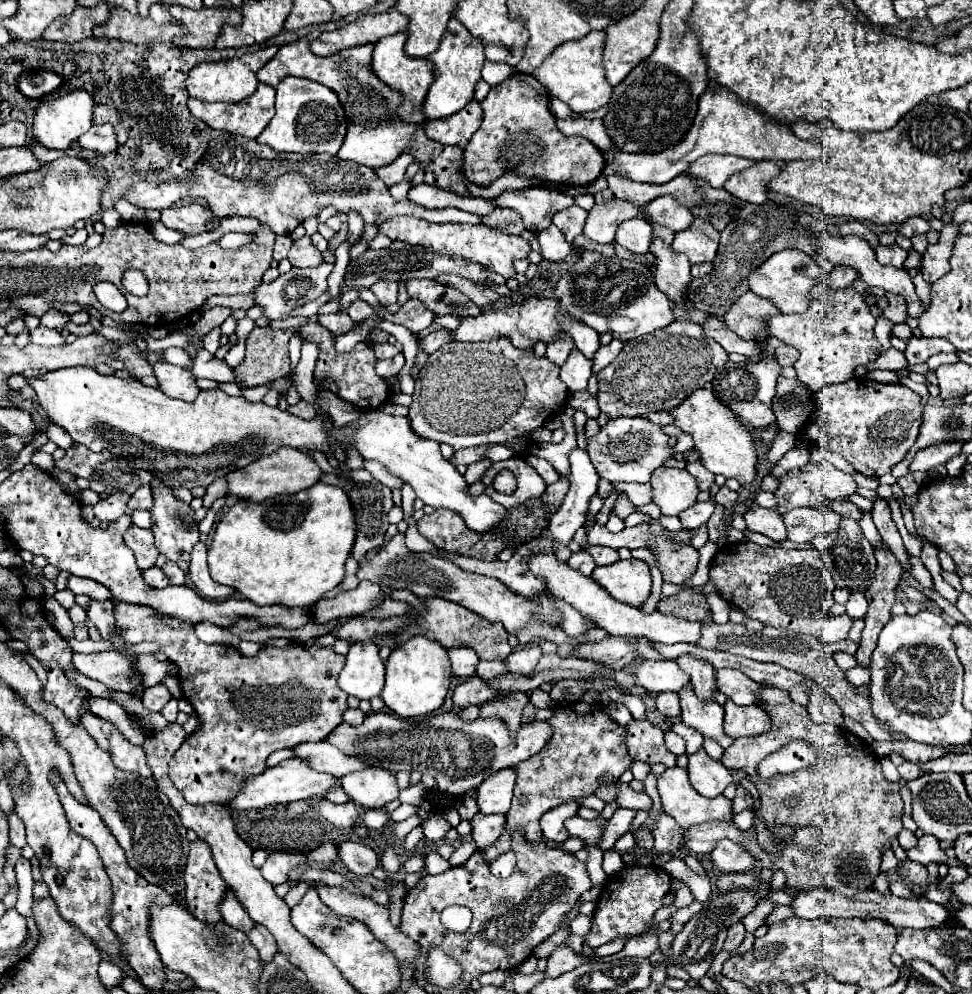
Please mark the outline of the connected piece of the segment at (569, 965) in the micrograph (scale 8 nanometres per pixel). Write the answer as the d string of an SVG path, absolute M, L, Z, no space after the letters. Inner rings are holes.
M566 942L558 944L552 954L548 956L548 966L546 966L546 978L554 978L560 976L566 970L572 970L580 964L584 964L586 960L582 956L578 956Z

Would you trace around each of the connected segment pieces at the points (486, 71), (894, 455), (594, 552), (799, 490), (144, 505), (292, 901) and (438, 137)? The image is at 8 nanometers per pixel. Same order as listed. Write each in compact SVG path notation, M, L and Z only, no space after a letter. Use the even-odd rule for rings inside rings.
M484 62L484 68L482 68L482 78L494 86L494 84L500 84L502 80L506 80L508 76L512 76L516 72L514 66L508 66L508 64L498 64L498 62Z
M852 378L846 384L830 384L822 388L814 396L814 408L810 412L814 412L816 420L810 414L808 422L802 426L800 438L804 438L808 446L828 446L830 450L842 454L856 472L870 478L888 474L892 466L906 456L906 452L918 438L918 428L922 422L922 402L916 392L912 392L904 384L880 384L868 378Z
M588 546L588 548L584 548L584 550L594 558L596 566L606 566L606 564L612 564L612 562L618 560L616 550L606 548L606 546Z
M820 462L820 464L806 464L800 470L792 470L786 476L782 476L782 482L778 486L778 490L774 492L778 498L776 504L776 512L780 516L784 516L786 512L790 512L792 508L802 508L802 506L820 506L826 502L846 502L850 494L858 492L858 484L854 482L854 478L850 474L844 474L840 470L836 470L830 462Z
M144 485L142 488L138 488L138 490L130 496L130 502L128 502L128 508L130 508L130 510L149 510L152 505L153 496L150 485Z
M300 882L300 884L296 884L296 886L292 886L290 888L290 892L286 894L286 904L292 908L292 906L296 906L300 900L302 900L302 896L306 894L306 890L310 888L310 884L306 884L306 882Z
M472 100L462 112L456 112L454 116L446 120L430 120L424 124L426 136L430 140L442 142L446 146L466 146L468 140L474 136L474 132L482 124L482 106L480 102Z

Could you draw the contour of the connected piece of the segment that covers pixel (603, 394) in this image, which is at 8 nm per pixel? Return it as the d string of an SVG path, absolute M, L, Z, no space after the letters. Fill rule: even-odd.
M674 322L654 334L626 342L618 358L600 370L598 406L612 418L646 416L652 410L672 410L694 390L712 380L712 372L728 362L728 352L708 338L696 322Z

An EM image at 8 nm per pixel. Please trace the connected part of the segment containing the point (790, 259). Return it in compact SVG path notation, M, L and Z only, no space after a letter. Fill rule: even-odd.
M782 250L770 256L770 260L766 260L750 274L748 286L754 294L770 298L784 314L802 314L810 306L812 288L816 284L822 284L820 278L822 278L822 270L810 256L796 250Z

